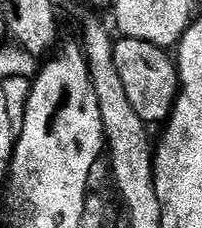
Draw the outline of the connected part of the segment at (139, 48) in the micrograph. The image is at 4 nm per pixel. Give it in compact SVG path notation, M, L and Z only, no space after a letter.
M120 36L115 41L113 63L117 63L117 71L121 75L126 93L129 94L129 104L133 111L137 111L137 115L141 115L141 119L148 123L166 122L179 98L179 67L176 58L168 50L153 43Z

